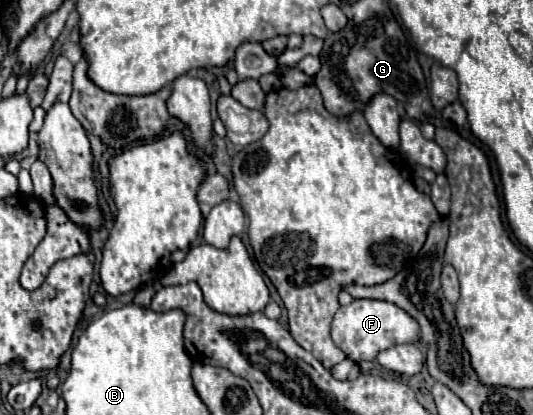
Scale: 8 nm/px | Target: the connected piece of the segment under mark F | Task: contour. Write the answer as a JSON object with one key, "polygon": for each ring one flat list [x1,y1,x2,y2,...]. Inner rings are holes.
{"polygon":[[354,299,350,305,336,311,332,321,332,341,346,353,346,357,354,361,374,361,382,349,402,343,418,343,420,325,394,303,378,299]]}

